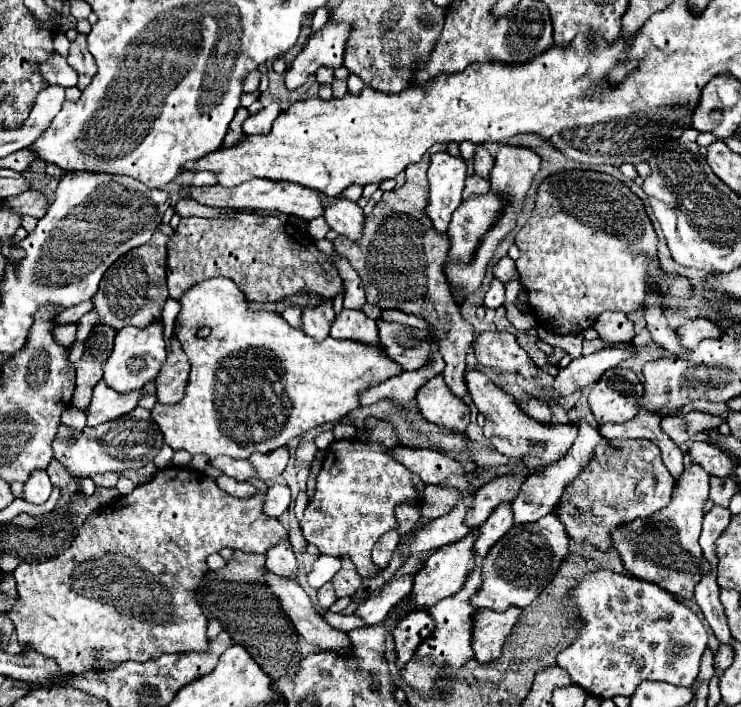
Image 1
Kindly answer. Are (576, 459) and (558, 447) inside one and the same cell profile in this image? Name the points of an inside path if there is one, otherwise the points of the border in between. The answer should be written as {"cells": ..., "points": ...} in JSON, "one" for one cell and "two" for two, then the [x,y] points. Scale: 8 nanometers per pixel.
{"cells":"two","points":[[534,474],[542,474],[548,465],[562,460],[569,453],[575,438],[578,436],[578,425]]}

